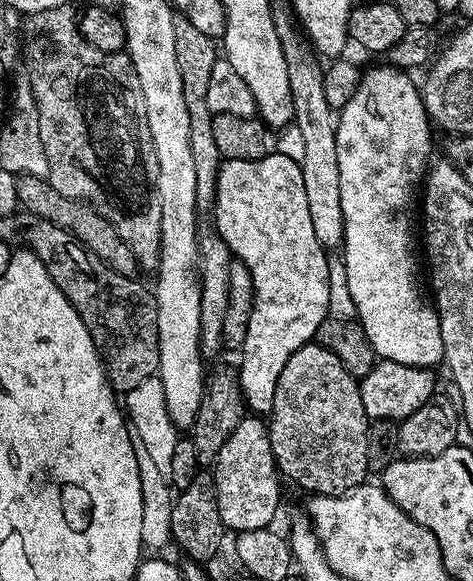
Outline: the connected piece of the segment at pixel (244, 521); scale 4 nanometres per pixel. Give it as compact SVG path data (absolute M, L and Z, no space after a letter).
M245 415L235 431L228 436L214 459L211 472L213 489L217 492L219 519L234 534L270 528L281 505L283 478L277 471L271 451L268 424L260 416Z

